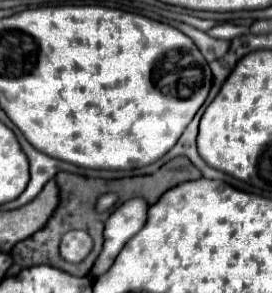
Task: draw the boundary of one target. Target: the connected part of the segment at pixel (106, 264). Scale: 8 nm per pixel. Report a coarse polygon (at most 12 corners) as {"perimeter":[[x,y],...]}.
{"perimeter":[[147,201],[119,205],[105,223],[105,243],[91,275],[103,275],[123,245],[143,229]]}

